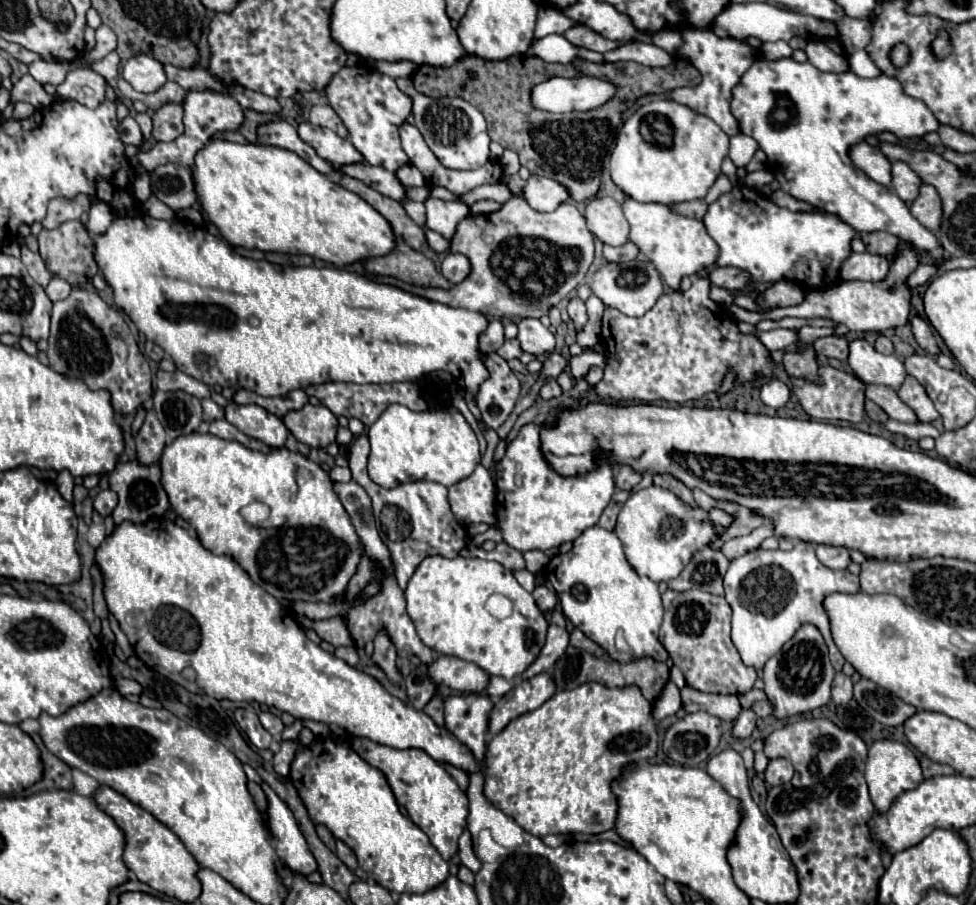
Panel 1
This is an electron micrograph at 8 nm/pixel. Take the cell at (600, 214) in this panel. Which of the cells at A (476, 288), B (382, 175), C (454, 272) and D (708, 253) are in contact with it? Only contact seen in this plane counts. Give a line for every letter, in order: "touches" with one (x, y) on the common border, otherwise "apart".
A: touches (586, 226)
B: apart
C: apart
D: touches (627, 220)

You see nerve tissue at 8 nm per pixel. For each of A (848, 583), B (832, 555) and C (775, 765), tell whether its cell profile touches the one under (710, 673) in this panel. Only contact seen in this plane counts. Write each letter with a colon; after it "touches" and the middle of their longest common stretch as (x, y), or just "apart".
A: touches (732, 640)
B: apart
C: apart

